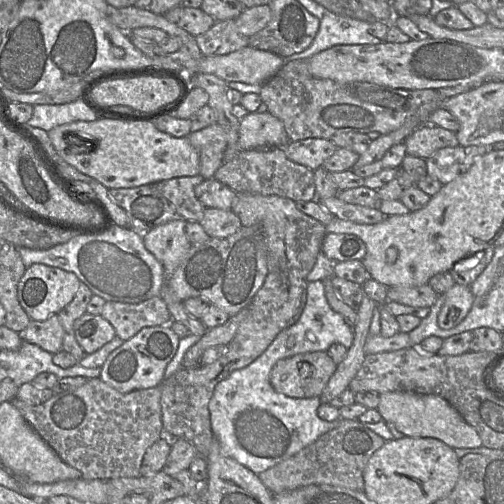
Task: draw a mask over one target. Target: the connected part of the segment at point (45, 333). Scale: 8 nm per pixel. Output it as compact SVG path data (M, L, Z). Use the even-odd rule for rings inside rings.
M57 314L43 321L31 320L20 335L23 340L37 345L53 355L63 350L64 328Z

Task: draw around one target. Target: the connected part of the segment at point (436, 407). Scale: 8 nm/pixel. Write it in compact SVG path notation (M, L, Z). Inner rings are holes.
M405 391L386 392L380 394L377 410L384 421L393 423L407 437L435 438L453 449L482 446L482 440L477 431L463 419L447 400L440 396Z

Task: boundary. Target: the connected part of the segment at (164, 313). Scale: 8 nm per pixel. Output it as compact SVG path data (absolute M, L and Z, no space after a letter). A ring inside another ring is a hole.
M160 296L135 304L106 301L100 315L114 327L116 336L124 341L142 328L167 326L172 319Z

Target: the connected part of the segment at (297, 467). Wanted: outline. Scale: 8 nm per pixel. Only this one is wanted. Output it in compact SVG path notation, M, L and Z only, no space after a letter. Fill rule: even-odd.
M342 419L334 429L321 435L297 454L259 474L264 485L275 495L313 484L340 486L364 491L364 468L370 457L386 440L358 419Z

